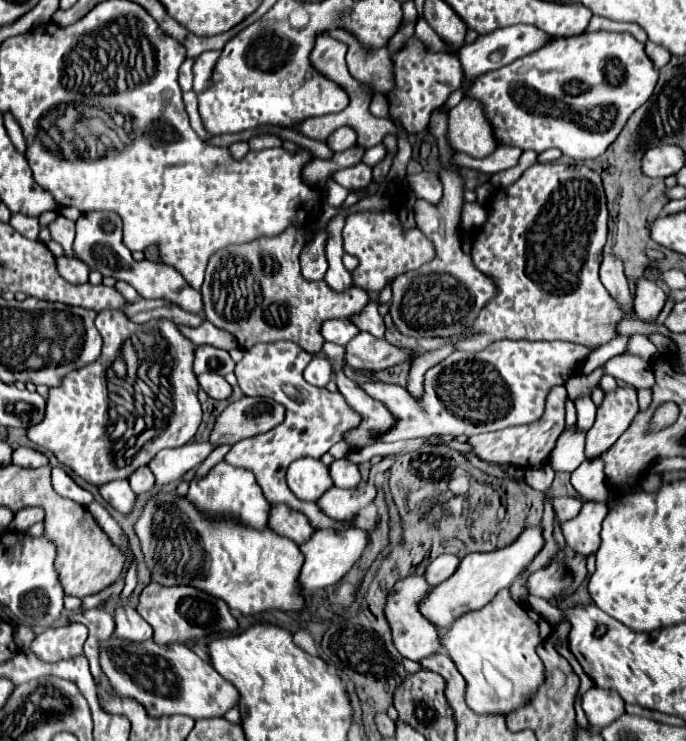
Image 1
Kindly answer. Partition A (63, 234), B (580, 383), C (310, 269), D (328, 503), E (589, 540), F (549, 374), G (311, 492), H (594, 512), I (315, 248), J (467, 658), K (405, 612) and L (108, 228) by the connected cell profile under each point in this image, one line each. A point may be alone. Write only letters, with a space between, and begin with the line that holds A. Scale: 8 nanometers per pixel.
A
B
C I
D
E H
F
G
J
K
L

